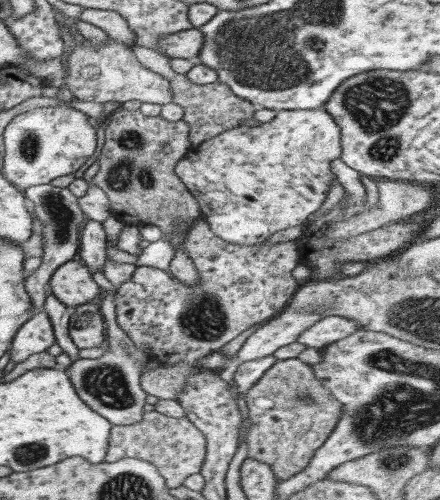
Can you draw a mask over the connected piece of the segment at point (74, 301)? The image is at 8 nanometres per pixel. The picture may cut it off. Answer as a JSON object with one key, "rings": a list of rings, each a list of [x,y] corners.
{"rings":[[[78,259],[57,267],[48,285],[51,293],[67,308],[75,309],[87,302],[96,302],[102,294],[92,273]]]}

